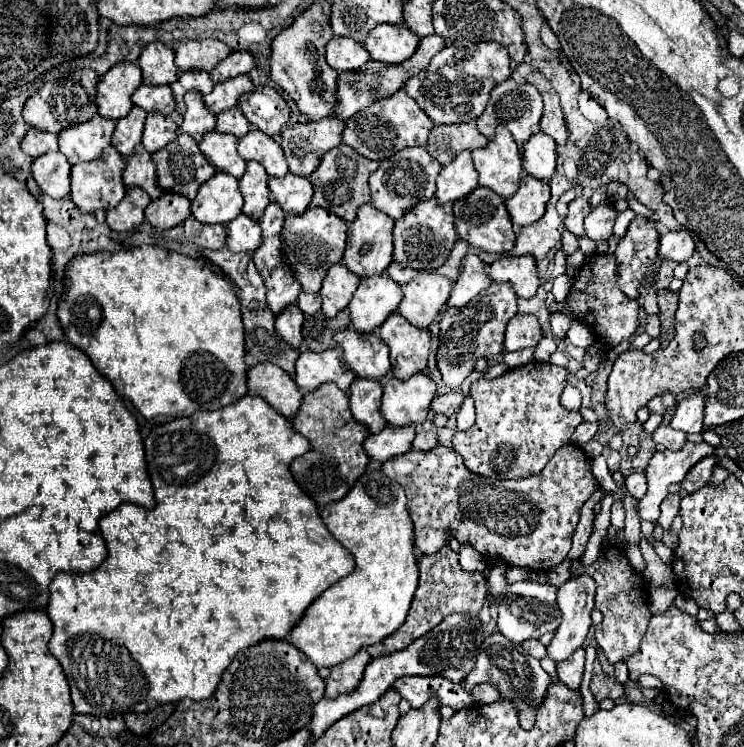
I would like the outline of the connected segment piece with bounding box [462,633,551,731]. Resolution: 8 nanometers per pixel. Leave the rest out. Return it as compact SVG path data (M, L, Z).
M493 633L489 635L479 651L477 657L477 665L475 669L469 673L469 677L462 683L463 688L468 693L477 685L477 683L491 683L499 689L501 697L505 701L511 701L511 705L517 709L519 715L519 725L529 731L535 725L535 717L537 717L537 709L541 707L541 703L547 697L547 689L551 685L551 677L547 675L547 671L541 667L539 659L531 657L523 645L511 643L509 639L505 639L501 633Z

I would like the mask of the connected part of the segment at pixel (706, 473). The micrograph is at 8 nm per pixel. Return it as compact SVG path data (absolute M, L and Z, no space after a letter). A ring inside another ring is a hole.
M711 455L711 457L705 457L701 463L697 463L697 465L689 471L689 475L683 479L681 487L683 487L687 493L699 491L703 485L709 483L709 479L711 479L711 475L713 475L715 463L717 463L717 457L713 457L713 455Z

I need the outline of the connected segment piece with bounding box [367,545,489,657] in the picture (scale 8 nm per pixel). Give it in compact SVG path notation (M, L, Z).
M445 545L437 555L431 555L431 557L421 555L419 557L419 587L411 603L407 621L381 643L367 647L367 653L371 657L381 657L381 655L401 651L407 645L411 645L415 639L419 639L421 635L431 631L435 625L439 625L451 613L469 613L475 617L481 611L483 603L487 601L487 595L489 595L489 583L485 575L463 571L459 565L459 555L453 553L449 545Z

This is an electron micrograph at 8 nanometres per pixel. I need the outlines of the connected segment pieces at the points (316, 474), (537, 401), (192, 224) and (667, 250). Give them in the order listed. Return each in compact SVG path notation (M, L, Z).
M325 383L317 391L303 397L303 405L297 417L293 417L293 427L309 439L313 445L311 453L295 459L291 471L299 487L319 505L325 507L333 501L343 499L355 481L365 473L369 457L363 449L363 441L369 431L365 425L357 423L349 409L349 395L341 391L335 383Z
M531 361L527 365L509 369L503 377L491 381L479 377L471 385L471 397L475 399L475 413L477 413L475 425L467 431L461 433L457 431L453 435L453 449L465 459L465 467L483 477L499 477L499 479L521 479L521 477L537 475L549 463L555 451L569 443L577 425L583 423L579 411L567 411L559 403L561 391L567 385L567 377L569 377L567 367L557 367L539 361Z
M189 217L185 223L185 237L205 249L221 249L225 247L227 229L225 225L201 225L195 217Z
M669 231L663 233L659 239L659 257L661 259L671 259L671 261L687 261L695 251L695 243L691 235L683 231Z

